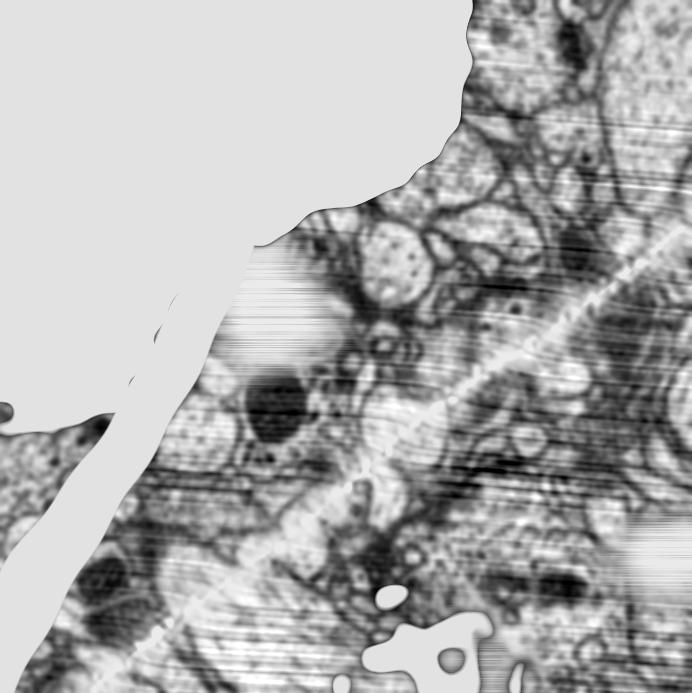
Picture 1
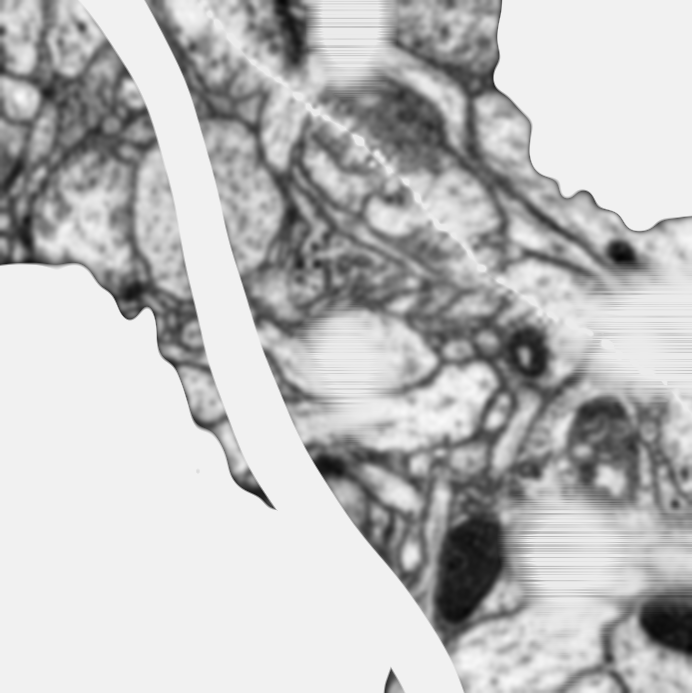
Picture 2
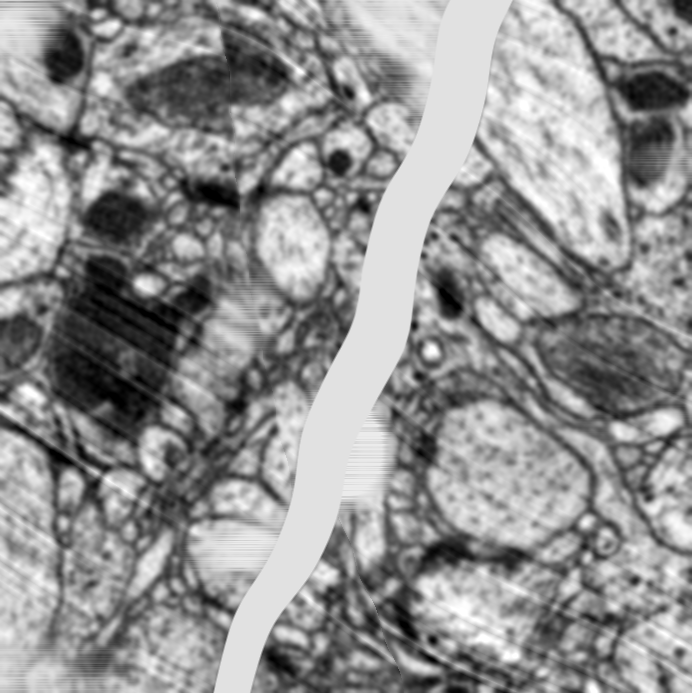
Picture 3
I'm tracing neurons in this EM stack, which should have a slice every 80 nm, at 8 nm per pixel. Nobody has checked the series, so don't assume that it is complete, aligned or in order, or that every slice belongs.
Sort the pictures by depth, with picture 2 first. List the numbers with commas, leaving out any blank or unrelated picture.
2, 3, 1

